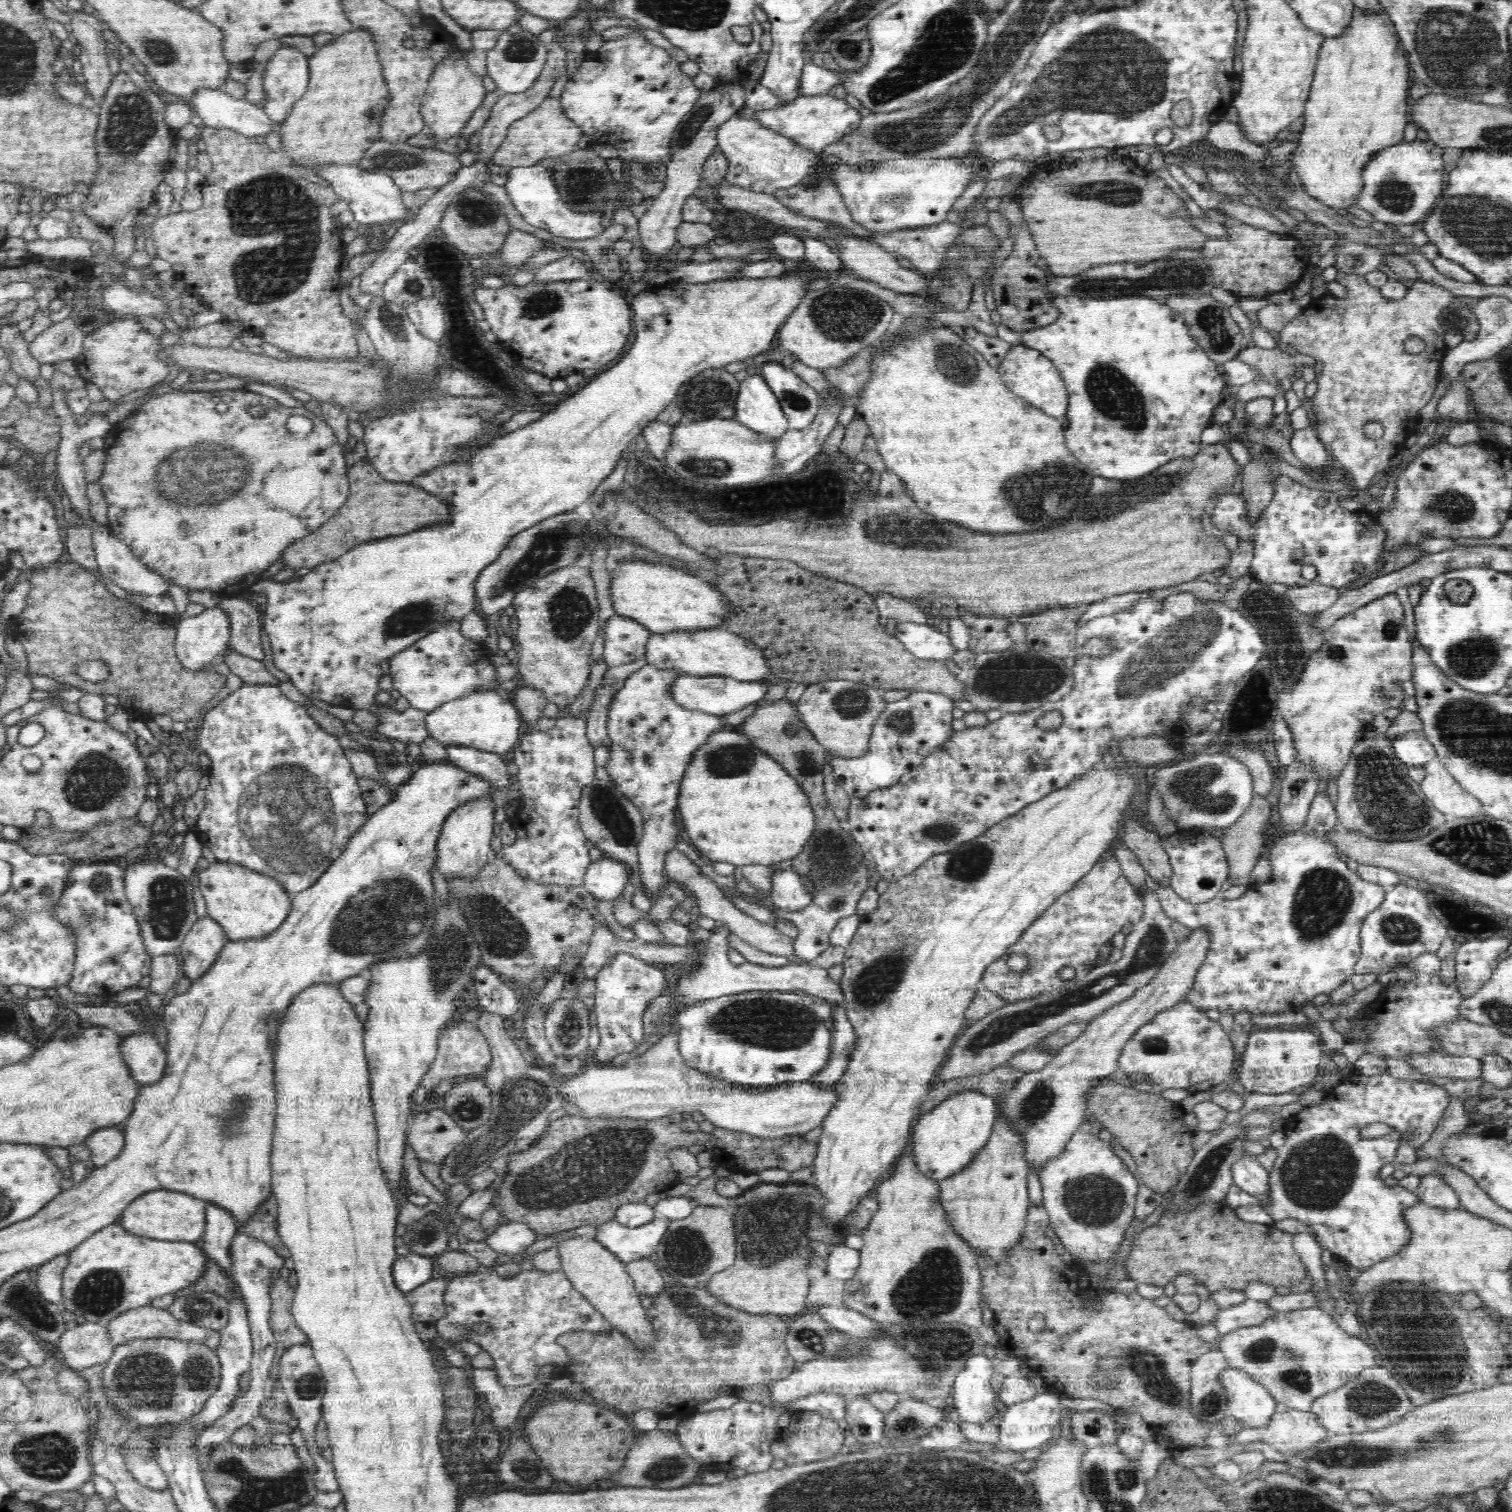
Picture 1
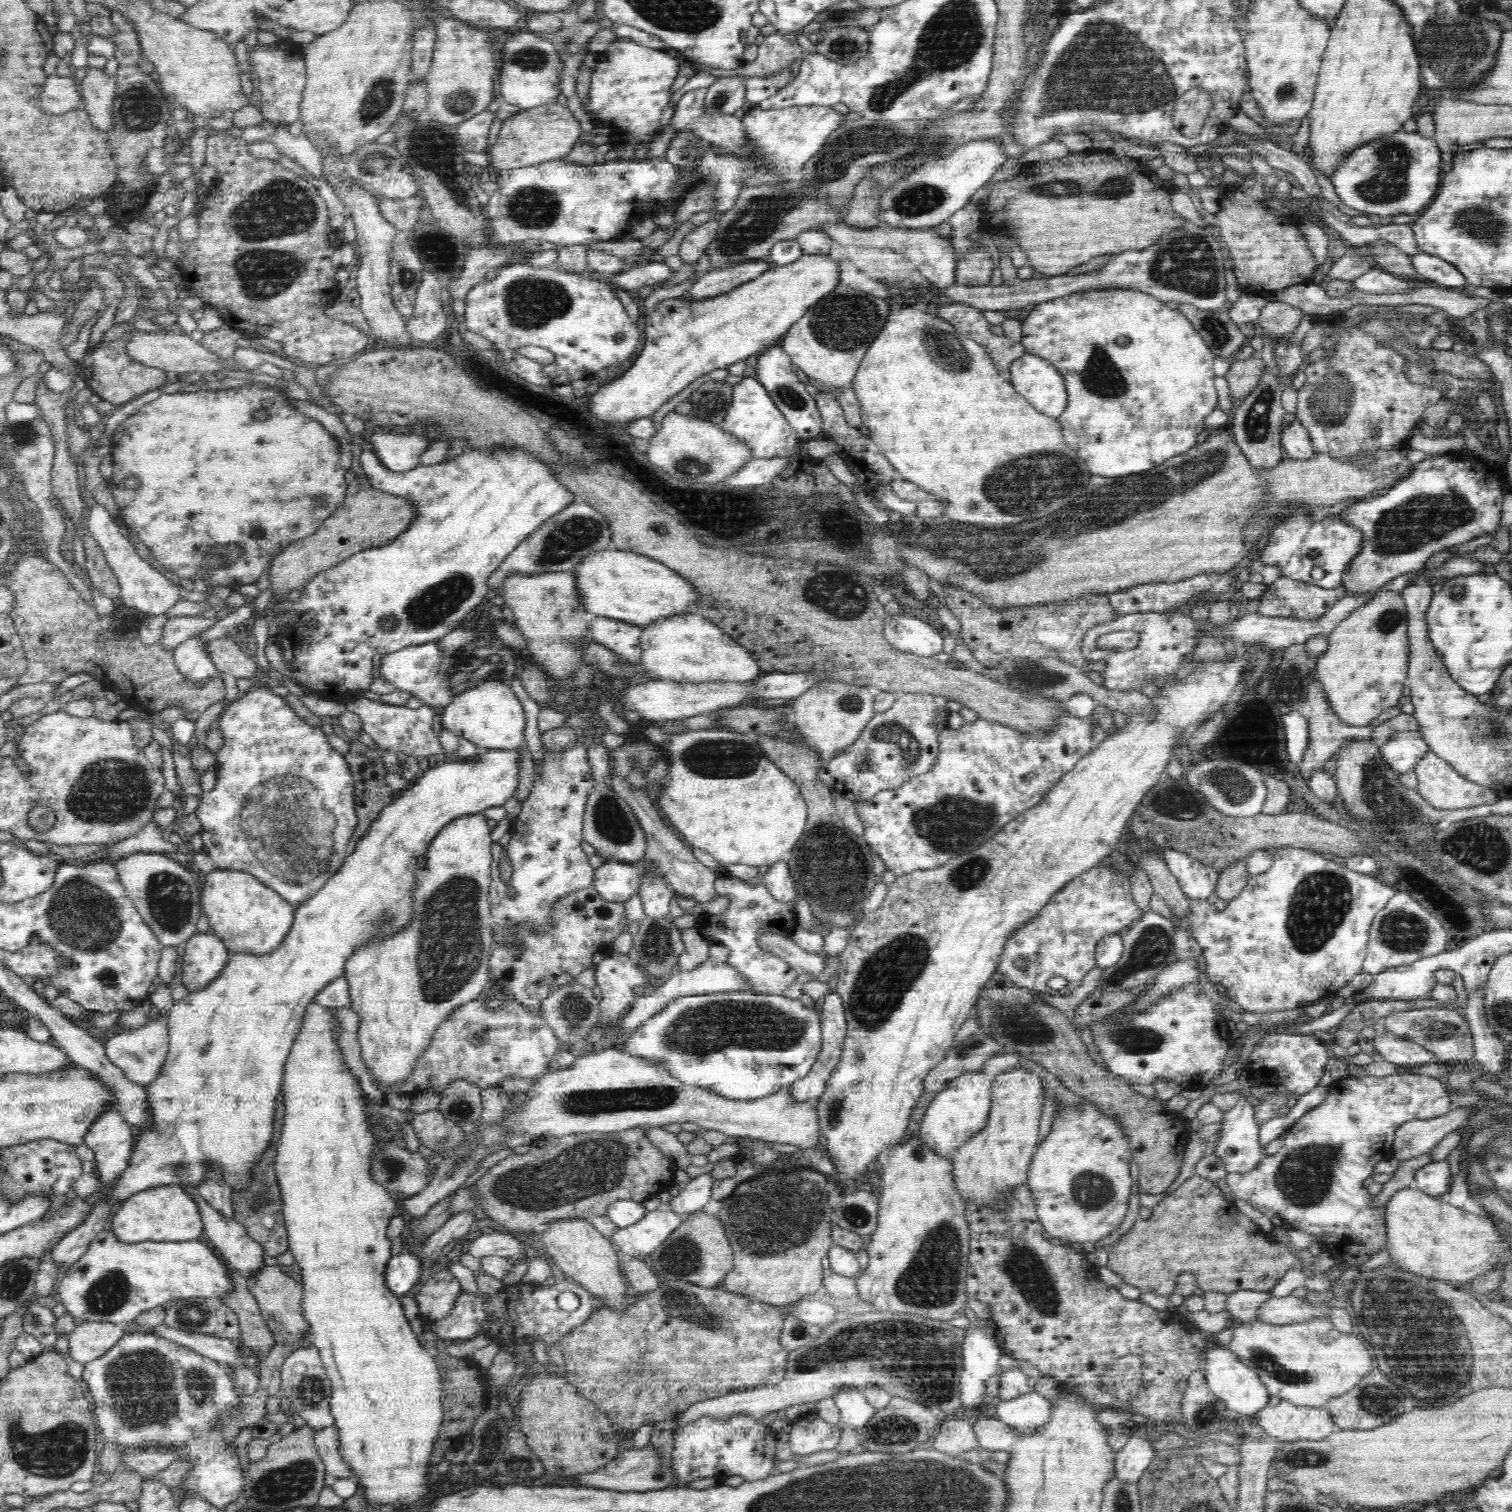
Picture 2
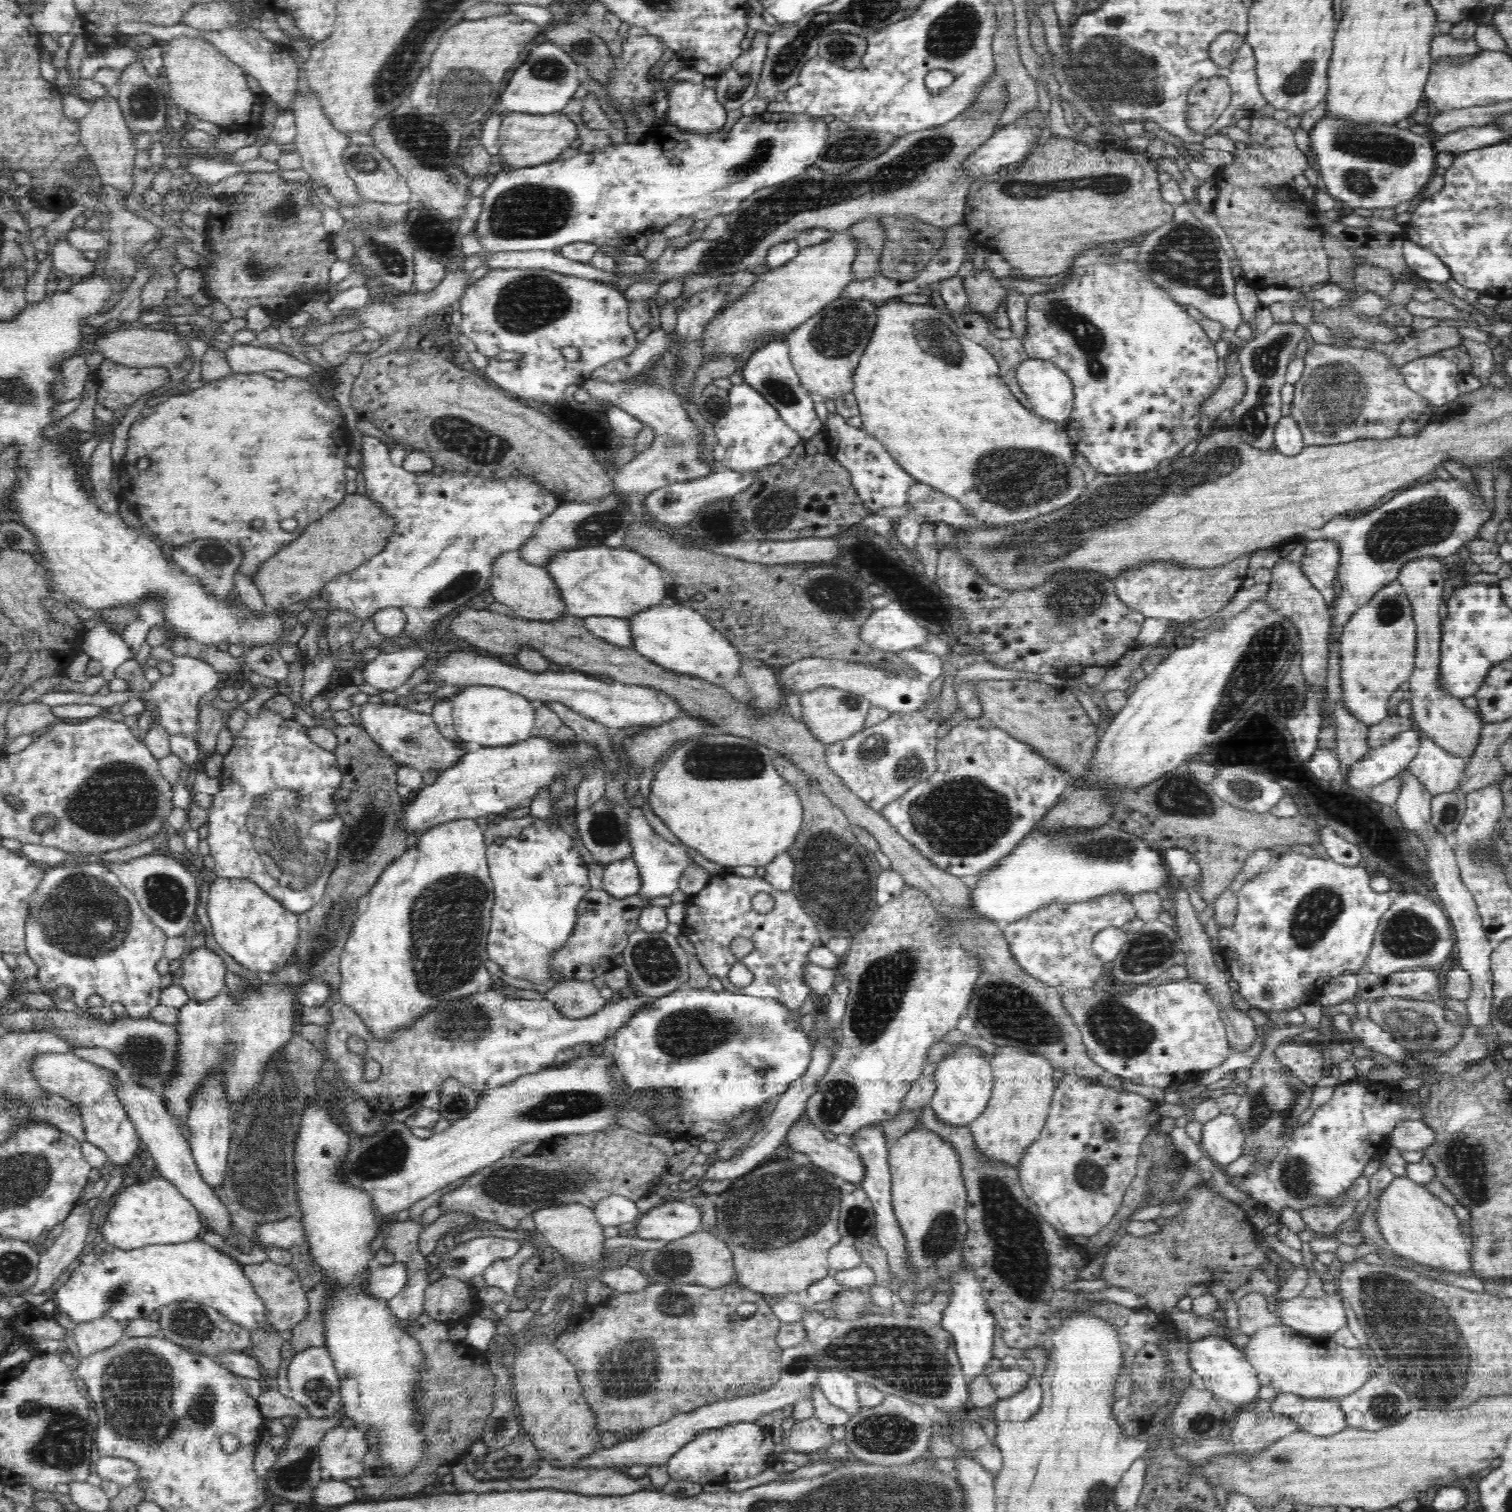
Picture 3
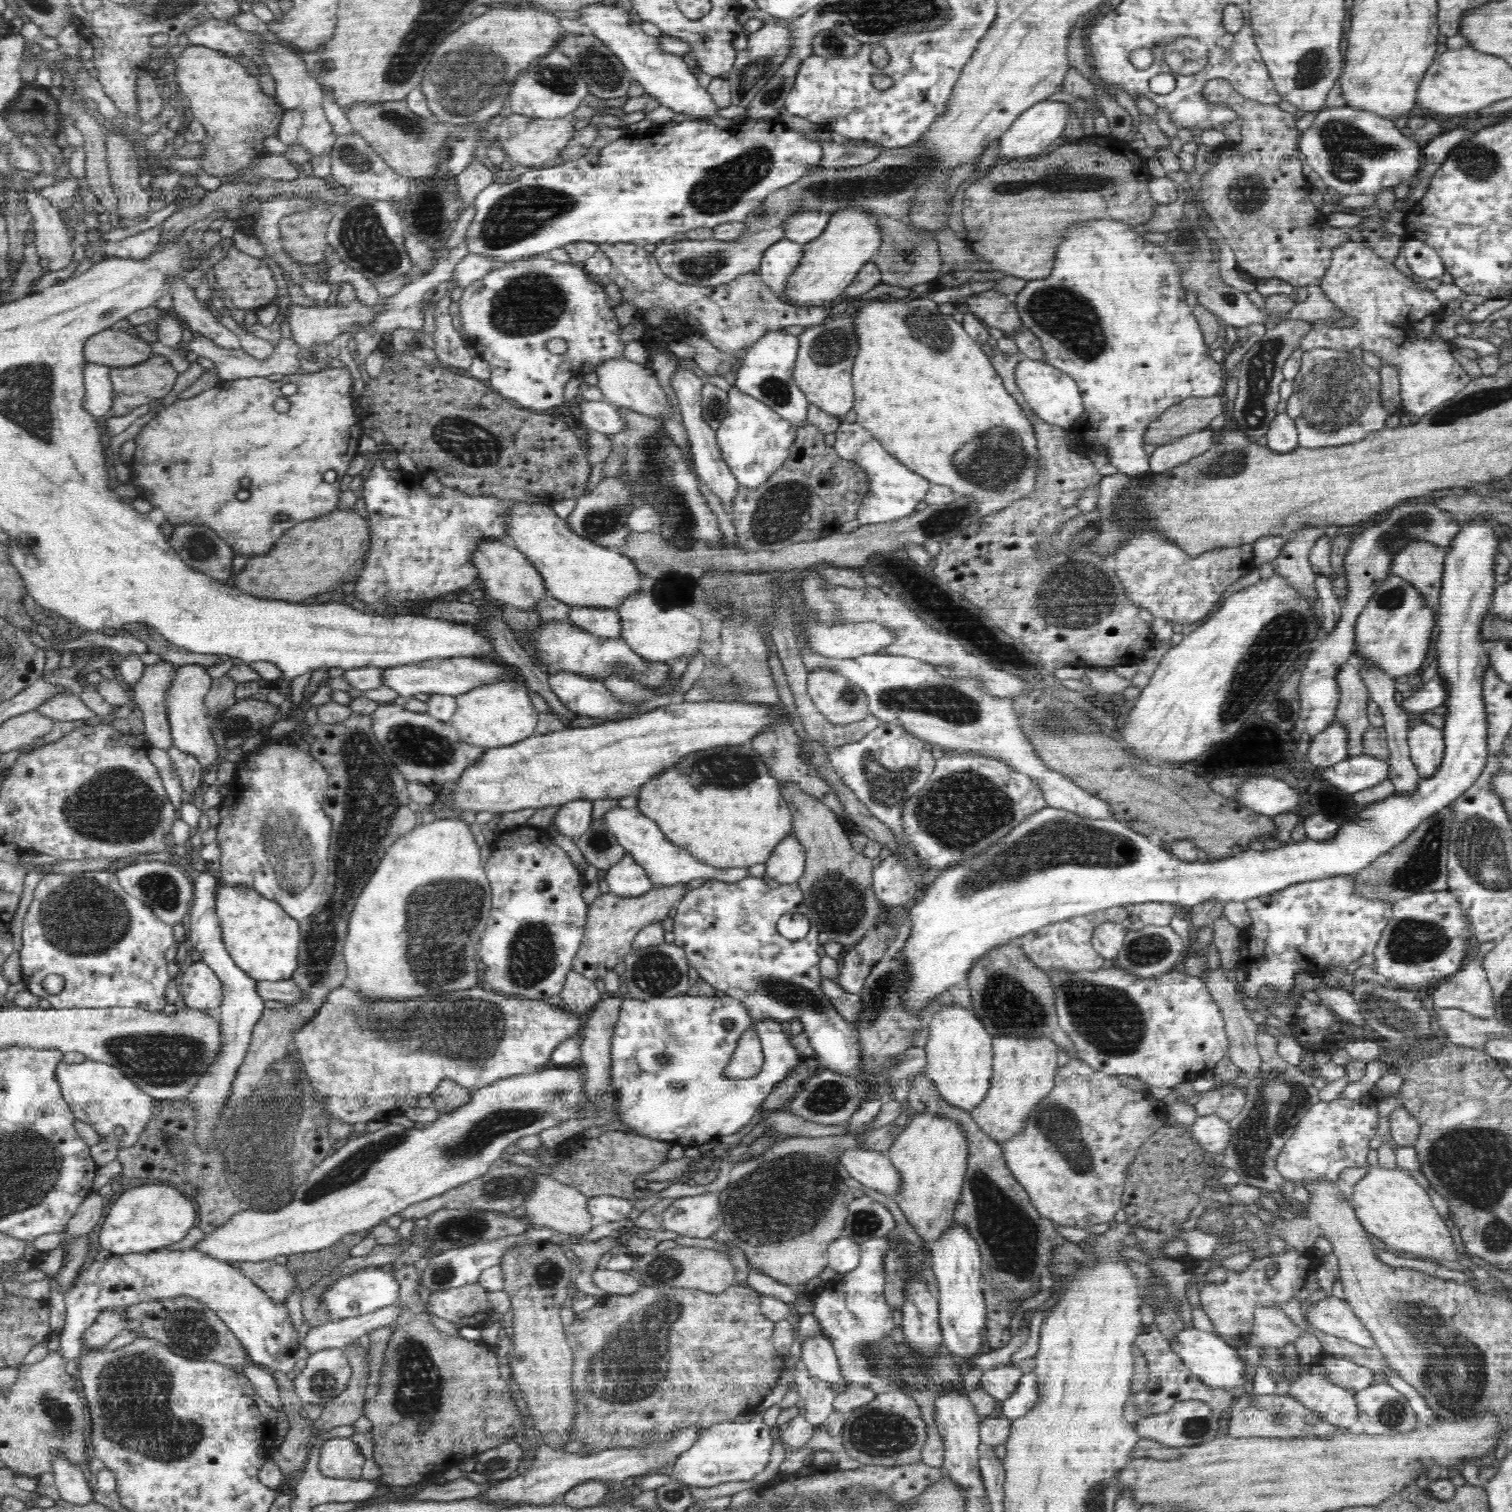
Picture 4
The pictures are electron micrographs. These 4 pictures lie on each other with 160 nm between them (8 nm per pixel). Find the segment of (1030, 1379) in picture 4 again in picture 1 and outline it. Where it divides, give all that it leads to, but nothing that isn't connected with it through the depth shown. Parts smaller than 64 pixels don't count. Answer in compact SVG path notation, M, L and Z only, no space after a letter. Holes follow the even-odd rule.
M1040 1388L1034 1398L1006 1407L1002 1413L999 1425L1000 1446L1016 1453L1024 1452L1032 1448L1040 1448L1054 1436L1053 1430L1057 1430L1060 1423L1060 1397L1056 1393Z

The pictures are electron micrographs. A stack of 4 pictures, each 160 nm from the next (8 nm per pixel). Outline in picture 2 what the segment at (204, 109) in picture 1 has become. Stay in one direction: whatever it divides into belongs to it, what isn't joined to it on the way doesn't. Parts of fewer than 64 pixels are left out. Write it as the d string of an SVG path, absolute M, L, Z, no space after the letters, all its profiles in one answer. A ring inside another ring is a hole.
M264 120L264 122L256 125L256 126L244 126L242 131L240 129L239 135L242 139L246 140L246 142L256 142L259 140L270 141L278 147L278 151L284 154L288 161L294 161L301 167L305 168L312 177L316 177L316 179L325 180L323 178L323 162L321 157L321 150L318 147L314 146L312 140L308 139L304 134L300 134L299 136L293 136L289 132L289 126L280 123L272 123Z

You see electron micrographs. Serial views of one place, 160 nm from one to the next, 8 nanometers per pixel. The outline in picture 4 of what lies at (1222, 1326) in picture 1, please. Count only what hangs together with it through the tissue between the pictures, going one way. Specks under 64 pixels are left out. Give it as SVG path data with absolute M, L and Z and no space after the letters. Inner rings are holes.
M1332 1295L1330 1298L1326 1297L1324 1300L1302 1306L1302 1310L1308 1325L1314 1329L1345 1338L1348 1342L1354 1342L1366 1350L1377 1347L1374 1337L1353 1313L1346 1300Z

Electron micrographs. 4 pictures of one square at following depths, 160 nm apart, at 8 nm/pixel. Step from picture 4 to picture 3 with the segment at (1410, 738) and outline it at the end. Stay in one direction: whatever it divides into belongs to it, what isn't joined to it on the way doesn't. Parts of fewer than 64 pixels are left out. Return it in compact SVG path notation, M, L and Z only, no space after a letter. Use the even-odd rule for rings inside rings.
M1420 732L1419 737L1420 748L1408 766L1410 771L1432 796L1452 792L1462 779L1467 761L1440 749L1424 733Z

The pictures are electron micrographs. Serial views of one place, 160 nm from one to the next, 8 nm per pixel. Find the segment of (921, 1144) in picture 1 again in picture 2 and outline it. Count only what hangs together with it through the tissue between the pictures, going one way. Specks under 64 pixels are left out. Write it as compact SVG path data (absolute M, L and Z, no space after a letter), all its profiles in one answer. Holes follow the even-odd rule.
M983 1070L964 1072L948 1082L945 1090L939 1091L930 1101L923 1120L919 1122L919 1137L925 1146L932 1148L940 1157L951 1158L972 1135L986 1128L991 1109L992 1080Z

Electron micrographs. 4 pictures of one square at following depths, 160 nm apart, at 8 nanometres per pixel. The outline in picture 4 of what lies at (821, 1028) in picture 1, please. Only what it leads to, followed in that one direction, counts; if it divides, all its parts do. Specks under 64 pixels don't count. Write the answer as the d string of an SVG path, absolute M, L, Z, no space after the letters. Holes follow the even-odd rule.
M686 992L649 1000L627 996L622 1002L611 1048L612 1089L617 1093L615 1120L629 1126L632 1134L644 1138L668 1141L686 1148L702 1146L710 1140L738 1132L751 1118L757 1119L761 1104L776 1084L790 1076L792 1070L796 1070L795 1066L803 1060L803 1055L798 1053L782 1030L782 1023L766 1019L754 1023L748 1009L730 996L690 996ZM728 1020L734 1023L730 1030L724 1027ZM748 1027L754 1027L762 1041L764 1064L761 1072L750 1079L727 1078L724 1068L730 1064L740 1037ZM674 1083L680 1083L683 1088L673 1088Z

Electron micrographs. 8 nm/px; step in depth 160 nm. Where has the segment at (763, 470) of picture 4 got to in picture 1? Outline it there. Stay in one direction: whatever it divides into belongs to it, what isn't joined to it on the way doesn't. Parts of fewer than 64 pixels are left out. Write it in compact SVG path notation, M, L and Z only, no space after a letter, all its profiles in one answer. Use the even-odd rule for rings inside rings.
M761 374L740 383L734 418L760 436L770 436L776 441L791 431L788 417Z

